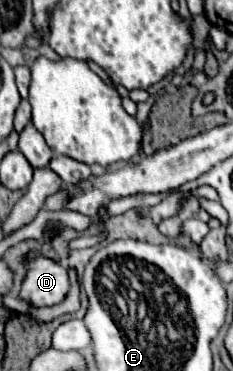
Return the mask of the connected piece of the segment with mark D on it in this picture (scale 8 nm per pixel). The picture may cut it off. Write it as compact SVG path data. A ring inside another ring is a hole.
M40 252L26 254L26 276L20 286L20 300L34 308L60 304L70 290L68 270Z

